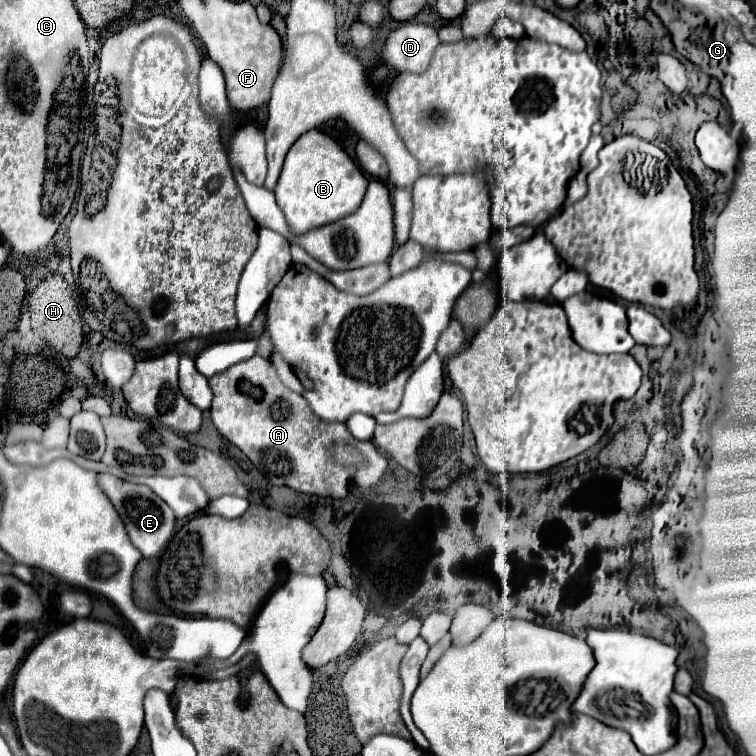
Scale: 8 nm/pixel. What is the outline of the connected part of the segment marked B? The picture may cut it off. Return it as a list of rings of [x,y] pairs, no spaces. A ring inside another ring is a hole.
[[[310,130],[290,148],[274,194],[290,224],[290,230],[294,234],[304,234],[316,226],[324,226],[354,214],[364,198],[366,186],[366,176],[358,170],[342,146],[324,132]]]

